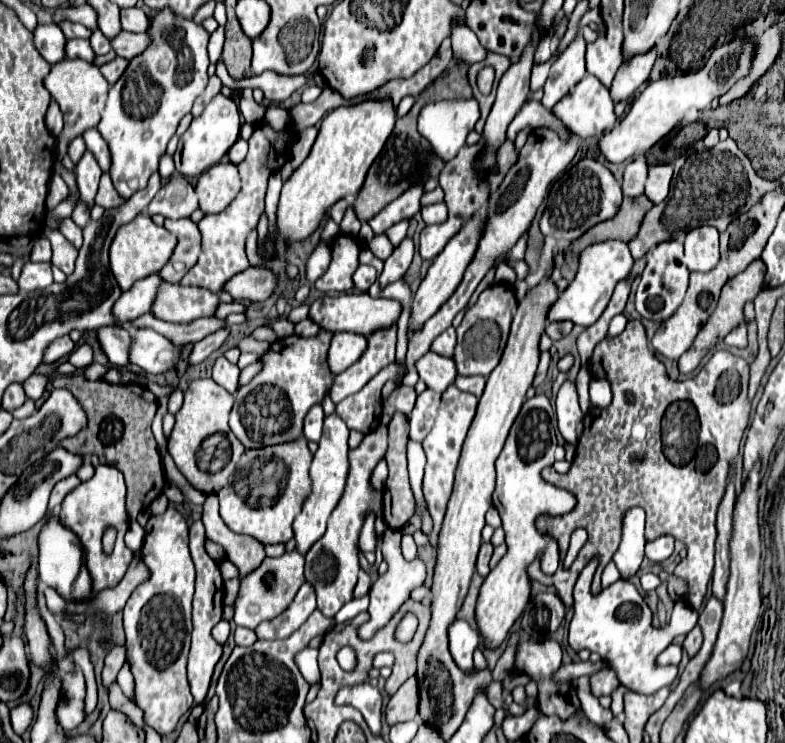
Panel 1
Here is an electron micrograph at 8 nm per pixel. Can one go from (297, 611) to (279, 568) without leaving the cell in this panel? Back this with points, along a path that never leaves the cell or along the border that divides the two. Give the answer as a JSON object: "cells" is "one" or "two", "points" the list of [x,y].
{"cells":"two","points":[[255,629],[262,622],[282,614],[292,604],[298,590],[305,583]]}

